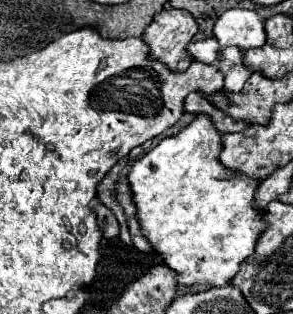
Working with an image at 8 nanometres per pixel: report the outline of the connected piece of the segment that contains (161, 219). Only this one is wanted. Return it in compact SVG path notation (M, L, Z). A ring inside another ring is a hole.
M197 114L197 118L185 130L171 138L163 138L153 150L141 156L127 176L145 238L163 256L163 264L179 274L179 284L183 286L223 286L225 282L233 280L233 276L239 272L241 262L247 260L249 254L253 254L255 242L267 228L265 212L253 206L255 192L261 180L223 166L219 160L221 150L223 132L215 128L215 122L207 114Z

